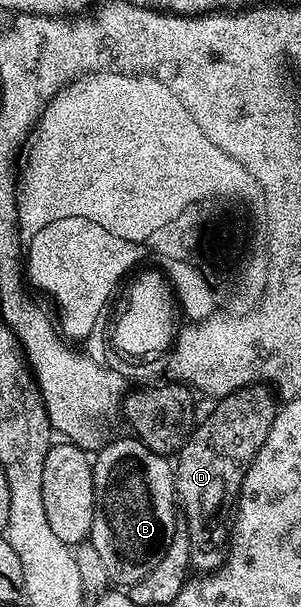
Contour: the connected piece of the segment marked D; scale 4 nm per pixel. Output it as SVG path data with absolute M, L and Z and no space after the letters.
M251 384L242 390L234 390L229 396L219 397L213 404L216 405L213 406L212 413L205 420L203 417L193 427L192 433L188 435L188 439L180 447L174 460L178 508L190 538L192 568L200 574L219 568L226 559L225 545L230 540L229 513L233 511L236 501L240 498L240 487L246 478L246 470L252 465L252 460L258 454L262 442L266 442L270 434L270 426L276 417L278 400L271 388L262 384Z

